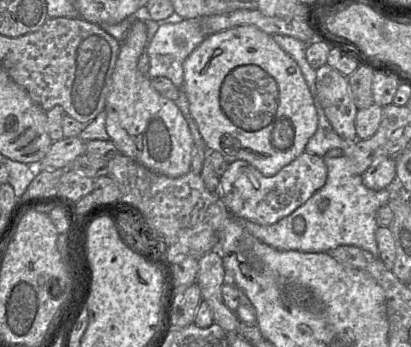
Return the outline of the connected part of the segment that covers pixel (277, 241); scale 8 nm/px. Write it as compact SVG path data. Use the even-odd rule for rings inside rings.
M343 155L341 157L323 157L327 166L327 180L322 188L315 192L302 206L290 215L272 225L260 225L250 220L241 220L244 228L261 242L280 251L301 251L307 253L326 253L342 245L359 247L379 257L379 249L375 238L375 231L379 227L376 212L390 199L390 189L372 190L367 188L362 175L357 173L353 160Z

